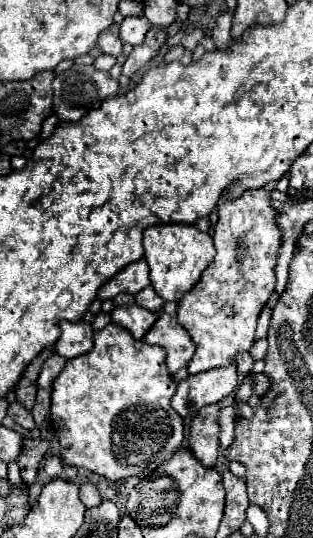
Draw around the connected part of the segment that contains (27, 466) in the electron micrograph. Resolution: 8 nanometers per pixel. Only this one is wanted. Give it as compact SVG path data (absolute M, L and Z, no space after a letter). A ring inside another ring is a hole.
M24 439L22 451L18 455L18 465L20 465L20 475L28 485L34 483L40 461L42 461L44 453L48 451L48 447L50 447L50 443L44 439Z

